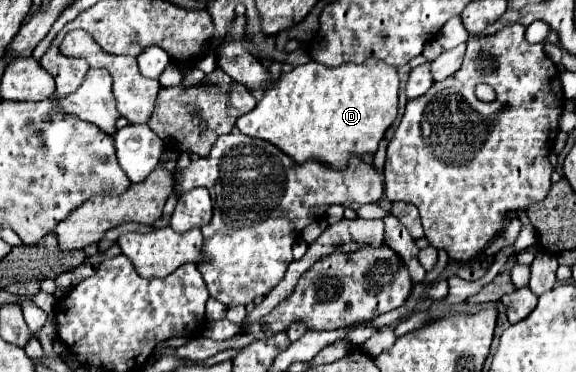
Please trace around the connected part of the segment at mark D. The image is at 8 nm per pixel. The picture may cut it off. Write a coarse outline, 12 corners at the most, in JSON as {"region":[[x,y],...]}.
{"region":[[381,59],[283,73],[237,119],[249,137],[343,169],[398,115]]}

